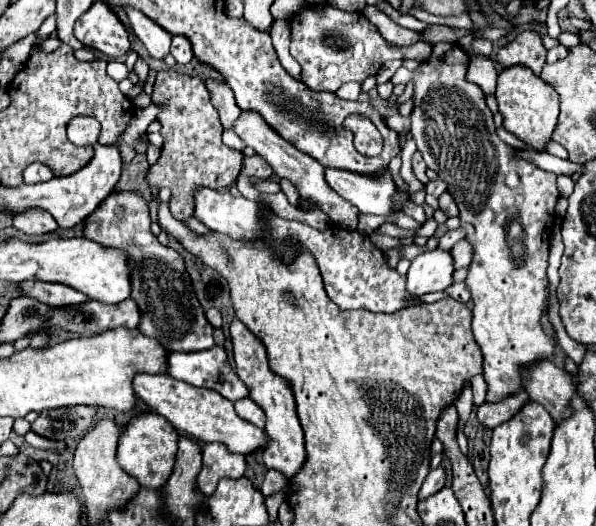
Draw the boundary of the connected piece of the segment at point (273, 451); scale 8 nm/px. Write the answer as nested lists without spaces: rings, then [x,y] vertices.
[[[234,319],[230,325],[230,335],[232,335],[232,345],[234,345],[234,361],[236,361],[236,373],[238,377],[246,383],[248,391],[250,391],[250,399],[262,407],[262,411],[266,413],[266,449],[262,453],[264,463],[268,469],[278,469],[286,475],[286,479],[292,479],[302,463],[304,463],[304,431],[300,427],[298,415],[296,415],[296,401],[294,401],[294,393],[290,383],[276,375],[270,365],[268,365],[268,353],[266,347],[260,343],[260,339],[256,335],[252,335],[252,331],[248,331],[240,319]]]

